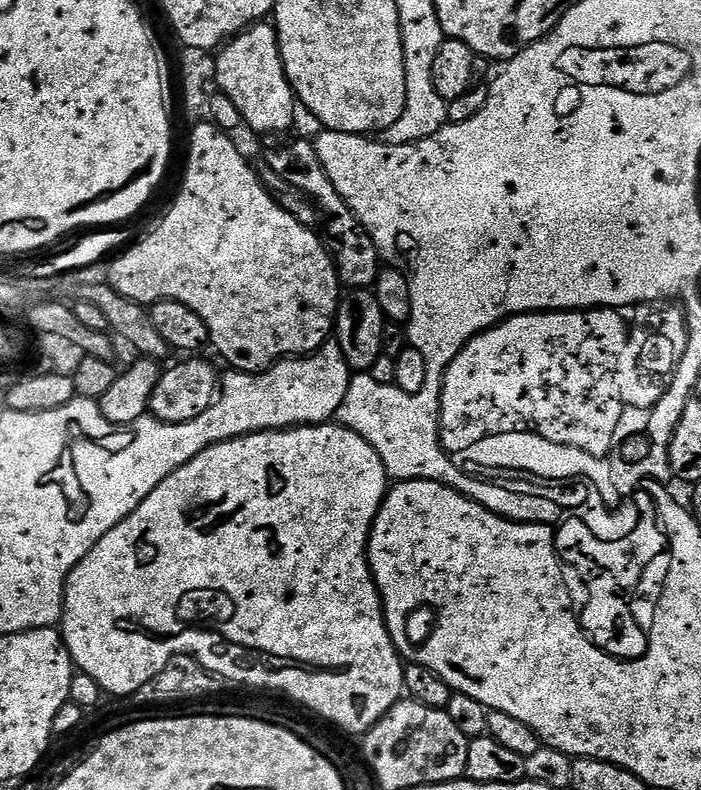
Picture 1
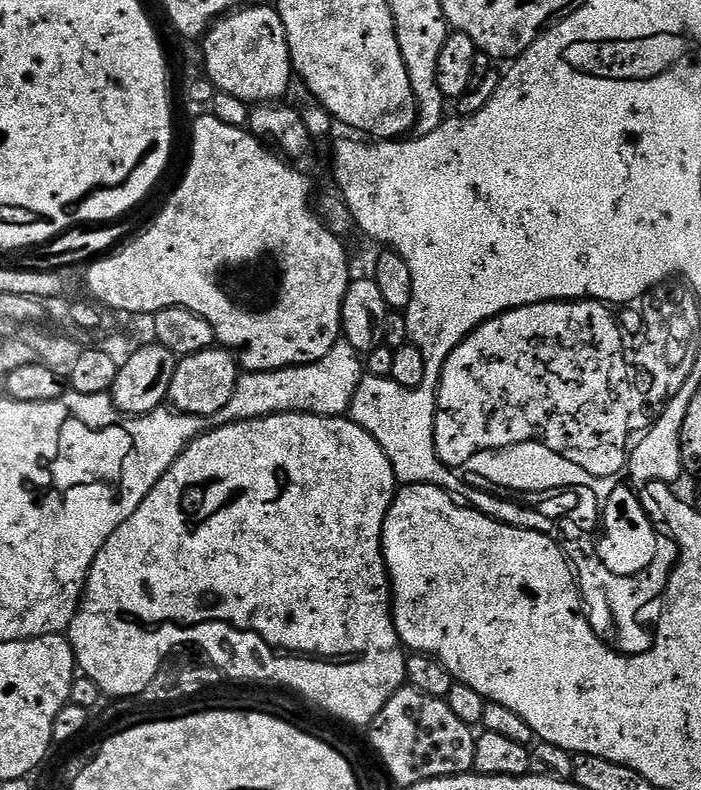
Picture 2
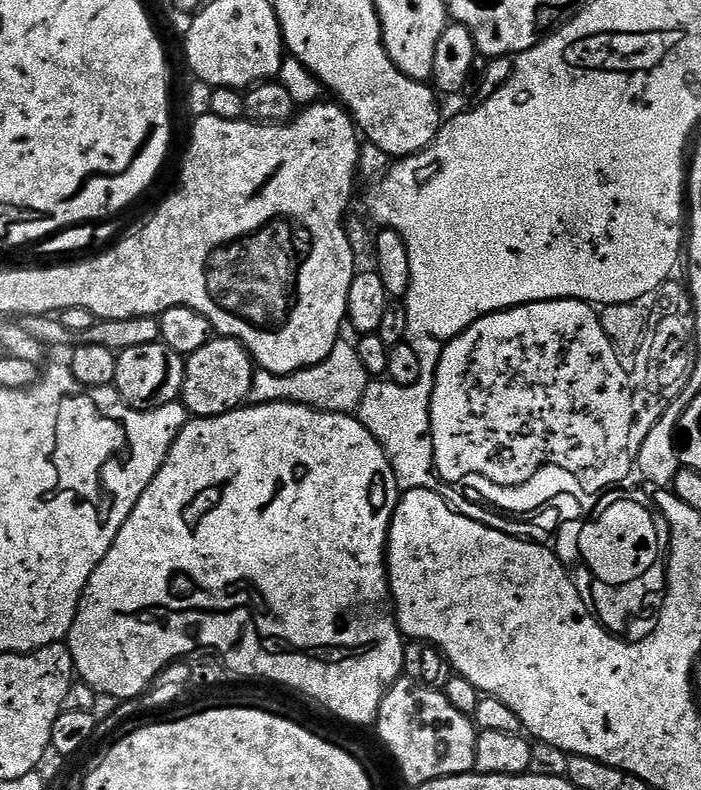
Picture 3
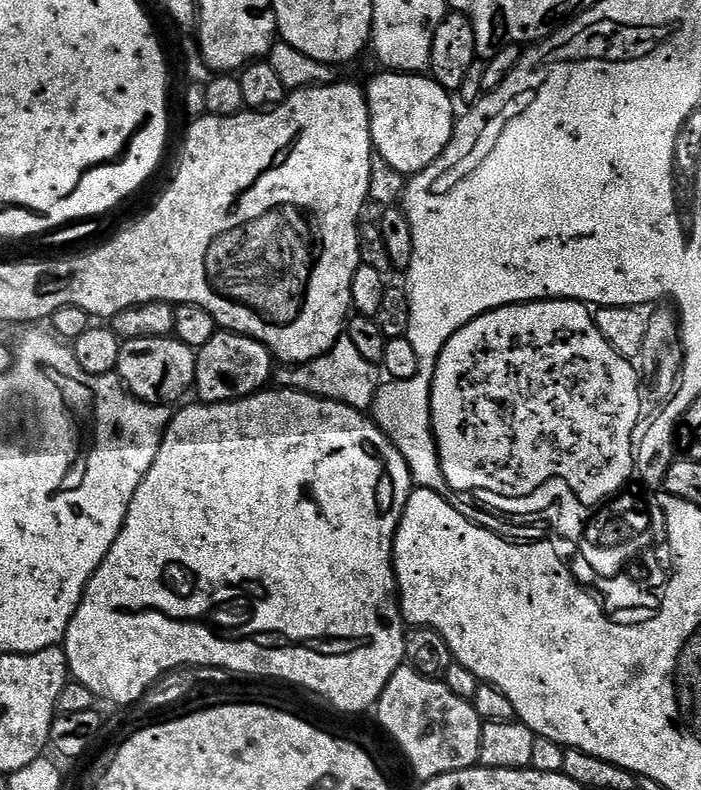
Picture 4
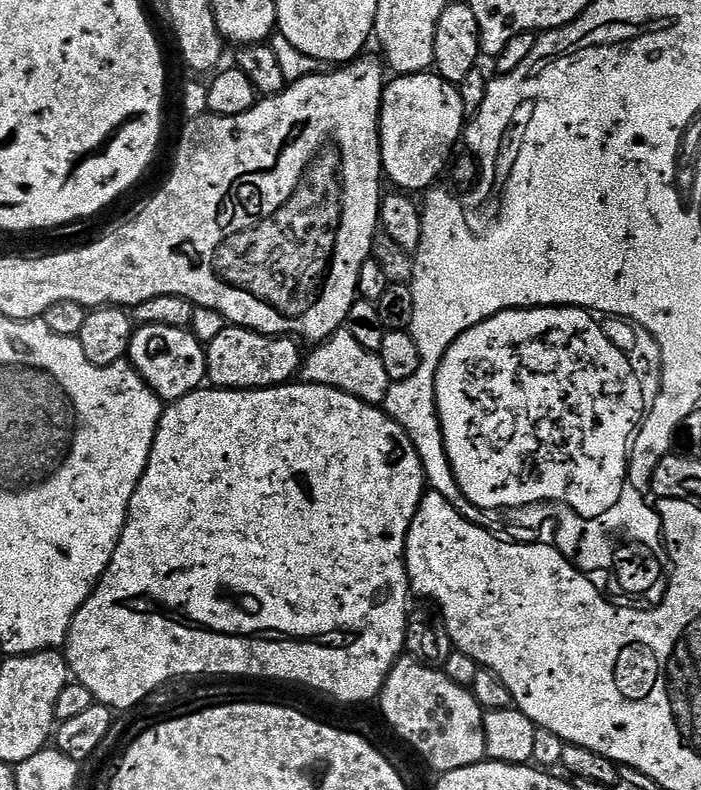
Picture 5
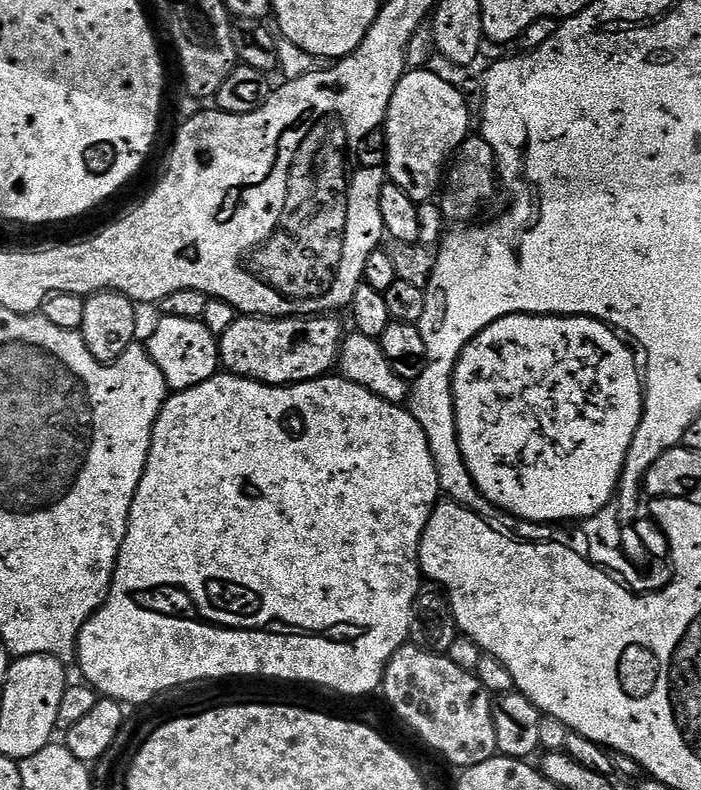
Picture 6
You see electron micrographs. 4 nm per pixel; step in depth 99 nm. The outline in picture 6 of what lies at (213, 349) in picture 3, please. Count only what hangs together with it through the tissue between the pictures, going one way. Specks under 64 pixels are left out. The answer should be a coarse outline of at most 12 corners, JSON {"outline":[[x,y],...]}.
{"outline":[[332,314],[241,315],[218,337],[231,375],[277,386],[327,376]]}

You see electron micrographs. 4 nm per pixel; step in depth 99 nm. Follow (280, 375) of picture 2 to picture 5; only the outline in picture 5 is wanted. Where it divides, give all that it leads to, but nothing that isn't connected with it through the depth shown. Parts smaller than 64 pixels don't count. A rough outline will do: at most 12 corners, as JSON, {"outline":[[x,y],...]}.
{"outline":[[347,326],[303,357],[305,384],[383,405],[389,378],[379,352]]}

